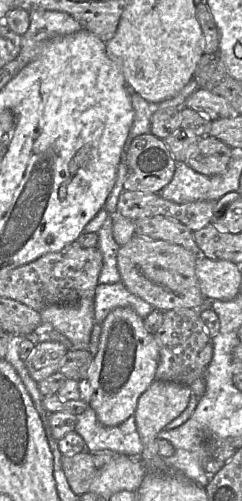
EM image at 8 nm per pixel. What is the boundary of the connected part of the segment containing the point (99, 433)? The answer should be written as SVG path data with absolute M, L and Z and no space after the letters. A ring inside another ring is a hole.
M88 408L77 416L74 432L83 438L89 452L111 450L139 459L144 452L134 415L117 426L107 427L99 422L95 411Z

